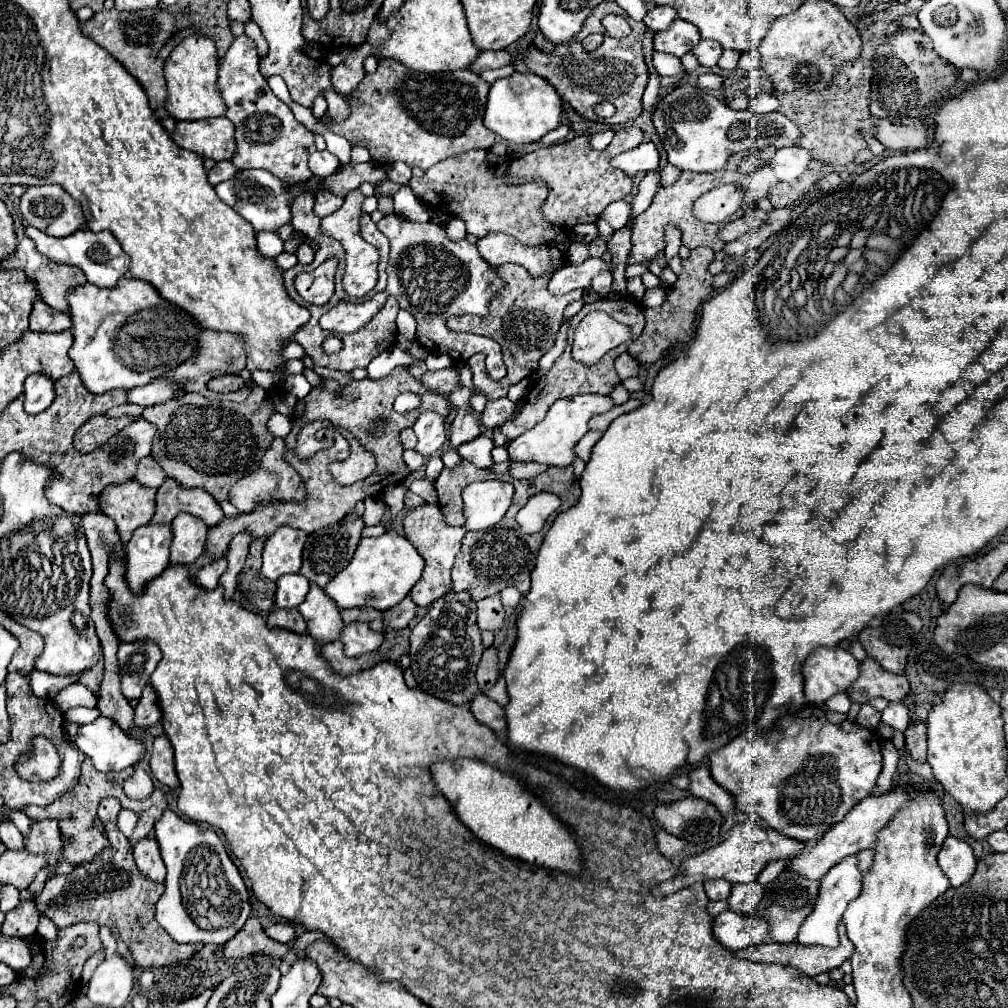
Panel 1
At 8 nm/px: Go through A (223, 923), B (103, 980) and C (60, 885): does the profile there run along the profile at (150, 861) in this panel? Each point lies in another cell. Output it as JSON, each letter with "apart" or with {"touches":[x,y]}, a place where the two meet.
{"A":{"touches":[162,859]},"B":"apart","C":{"touches":[140,870]}}

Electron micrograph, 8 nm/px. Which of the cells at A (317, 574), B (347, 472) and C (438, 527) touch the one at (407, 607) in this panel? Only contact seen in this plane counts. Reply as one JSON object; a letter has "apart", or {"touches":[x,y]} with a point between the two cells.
{"A":"apart","B":"apart","C":{"touches":[413,602]}}

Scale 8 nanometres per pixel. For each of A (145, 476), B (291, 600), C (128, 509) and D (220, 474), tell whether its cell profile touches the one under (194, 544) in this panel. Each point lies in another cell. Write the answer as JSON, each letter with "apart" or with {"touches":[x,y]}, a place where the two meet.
{"A":"apart","B":"apart","C":"apart","D":"apart"}

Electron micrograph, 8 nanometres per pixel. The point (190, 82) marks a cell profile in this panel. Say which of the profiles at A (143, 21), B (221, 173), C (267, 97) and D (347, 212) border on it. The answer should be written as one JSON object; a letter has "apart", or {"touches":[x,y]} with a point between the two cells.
{"A":{"touches":[165,83]},"B":"apart","C":{"touches":[218,89]},"D":"apart"}

